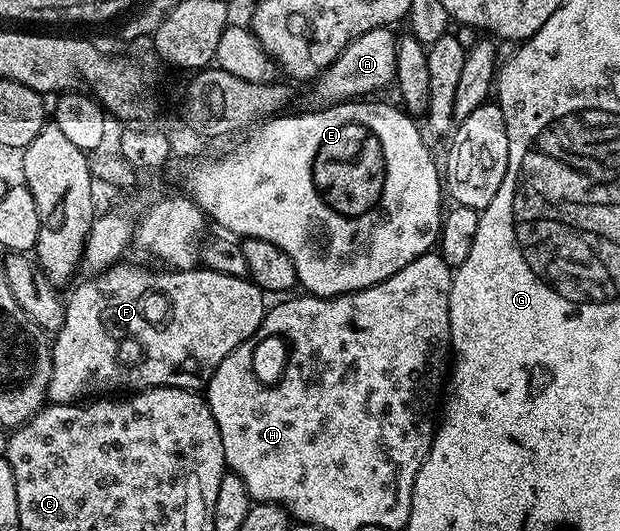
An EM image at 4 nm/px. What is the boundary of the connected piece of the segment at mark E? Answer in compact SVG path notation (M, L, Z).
M354 99L333 103L328 107L317 107L321 109L315 110L314 113L297 113L294 117L276 116L268 120L259 133L246 145L239 146L234 153L225 153L222 157L211 158L210 161L187 162L181 169L181 185L185 188L182 190L205 212L206 218L212 224L214 221L215 224L222 225L226 234L237 239L267 239L267 243L275 243L279 251L287 251L291 263L295 263L298 286L306 294L314 297L341 297L344 293L357 293L375 283L383 283L388 277L395 275L395 271L403 271L407 263L419 259L438 244L441 236L443 182L435 171L430 146L426 139L424 141L421 138L421 133L413 122L416 120L396 104L393 106L385 101L373 100L377 99Z

